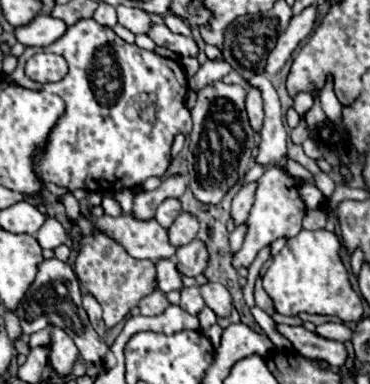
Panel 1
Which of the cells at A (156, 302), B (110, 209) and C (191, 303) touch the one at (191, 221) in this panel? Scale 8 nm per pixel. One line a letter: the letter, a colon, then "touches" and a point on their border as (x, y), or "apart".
A: apart
B: apart
C: apart

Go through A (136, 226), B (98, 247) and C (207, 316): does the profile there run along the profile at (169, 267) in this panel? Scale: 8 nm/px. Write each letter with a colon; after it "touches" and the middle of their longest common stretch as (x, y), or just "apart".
A: touches (164, 258)
B: touches (156, 276)
C: apart

